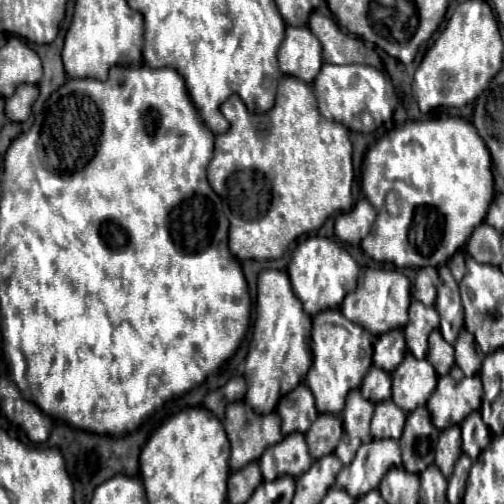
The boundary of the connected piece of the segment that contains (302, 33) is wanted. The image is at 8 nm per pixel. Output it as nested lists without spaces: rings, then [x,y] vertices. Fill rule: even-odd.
[[[287,27],[279,47],[279,69],[305,83],[313,83],[323,65],[321,43],[309,27]]]

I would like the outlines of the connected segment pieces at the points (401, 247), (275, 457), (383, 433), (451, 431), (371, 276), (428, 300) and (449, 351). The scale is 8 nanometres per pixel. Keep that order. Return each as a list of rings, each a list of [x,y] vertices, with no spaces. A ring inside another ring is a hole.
[[[442,116],[425,121],[407,121],[387,132],[365,155],[361,176],[362,192],[379,209],[377,221],[361,241],[363,251],[375,261],[393,263],[397,268],[445,265],[469,239],[469,233],[483,223],[494,199],[491,156],[473,125],[458,117]],[[393,191],[393,205],[385,209],[385,199]]]
[[[303,433],[287,435],[283,441],[269,447],[259,461],[265,479],[275,479],[281,475],[299,477],[301,473],[305,473],[305,469],[309,469],[311,463],[313,459],[307,453]]]
[[[391,399],[377,403],[370,424],[371,435],[375,439],[389,437],[389,439],[397,441],[401,437],[401,433],[403,433],[405,417],[407,415],[397,405],[393,405]]]
[[[453,425],[441,431],[437,451],[435,451],[435,465],[441,469],[445,477],[453,473],[453,465],[459,455],[461,455],[461,429],[459,425]]]
[[[366,268],[357,289],[351,291],[341,305],[341,311],[349,321],[361,325],[363,329],[381,335],[389,329],[405,327],[407,309],[411,303],[411,283],[399,269]]]
[[[419,269],[419,271],[417,271],[413,297],[415,297],[417,301],[421,301],[423,305],[427,305],[427,307],[431,307],[431,305],[435,303],[435,299],[437,299],[437,289],[435,289],[435,285],[433,285],[431,277],[429,277],[423,269]]]
[[[433,331],[429,335],[429,353],[427,353],[427,361],[435,367],[435,371],[439,375],[449,373],[449,369],[455,365],[455,357],[453,357],[453,345],[449,345],[439,331]]]

